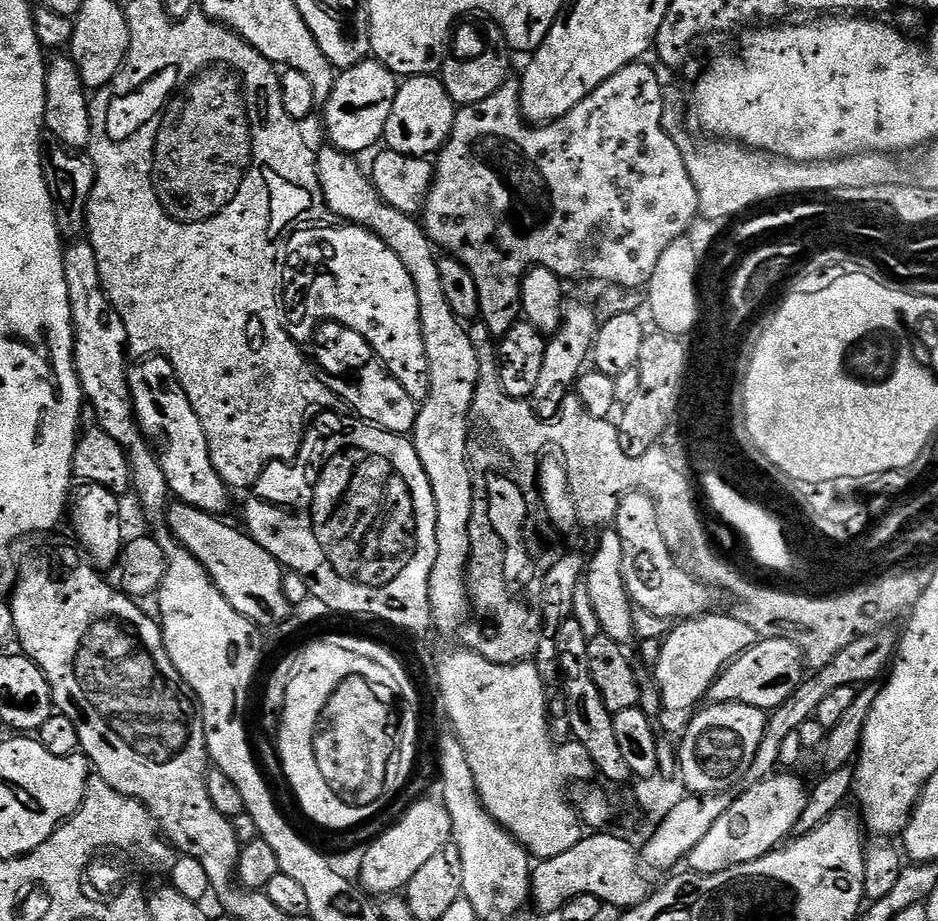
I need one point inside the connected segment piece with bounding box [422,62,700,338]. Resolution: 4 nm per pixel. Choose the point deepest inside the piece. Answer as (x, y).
(603, 192)

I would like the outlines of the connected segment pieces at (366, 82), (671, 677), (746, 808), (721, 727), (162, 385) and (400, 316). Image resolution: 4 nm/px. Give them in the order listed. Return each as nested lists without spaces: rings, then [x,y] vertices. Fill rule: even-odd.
[[[367,58],[352,68],[345,68],[337,75],[336,89],[322,105],[324,128],[328,131],[331,147],[339,152],[361,154],[367,148],[375,149],[383,141],[386,118],[394,107],[398,77],[375,58]]]
[[[710,612],[692,620],[677,623],[663,639],[659,660],[654,665],[655,685],[660,690],[660,701],[665,711],[682,712],[690,709],[696,702],[704,700],[717,677],[727,668],[731,661],[737,659],[746,650],[754,646],[759,636],[746,622],[736,619],[729,613],[714,614]]]
[[[773,774],[758,782],[758,786],[744,788],[730,810],[710,826],[706,838],[690,850],[686,858],[687,867],[702,874],[718,874],[722,870],[730,870],[730,866],[754,862],[781,847],[796,832],[796,823],[798,818],[802,818],[802,810],[806,810],[808,801],[806,784],[804,788],[803,782],[792,775],[796,774]]]
[[[709,703],[688,724],[684,732],[684,741],[678,744],[678,776],[684,779],[687,791],[692,794],[709,792],[726,792],[735,789],[741,783],[750,766],[754,762],[754,754],[758,754],[758,742],[762,742],[766,712],[763,708],[746,706],[745,704]]]
[[[152,354],[141,360],[144,360],[141,364],[133,363],[128,370],[132,405],[140,422],[140,431],[160,459],[169,493],[179,503],[209,512],[211,516],[223,517],[228,508],[230,489],[214,470],[202,422],[198,422],[198,414],[194,414],[194,406],[190,406],[190,398],[186,398],[186,390],[182,390],[174,366],[163,354]]]
[[[345,223],[344,228],[328,228],[320,226],[315,229],[312,254],[316,258],[316,266],[320,268],[318,282],[314,282],[314,294],[318,297],[314,302],[302,306],[299,312],[310,313],[310,321],[332,321],[356,331],[372,348],[372,355],[384,369],[402,386],[406,386],[406,394],[417,402],[428,397],[428,363],[426,362],[426,346],[422,342],[422,326],[418,314],[418,294],[414,290],[414,282],[402,266],[402,258],[378,238],[368,228],[358,224]]]

